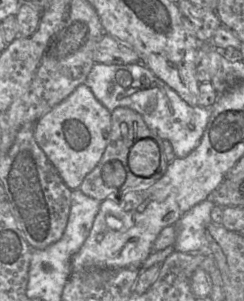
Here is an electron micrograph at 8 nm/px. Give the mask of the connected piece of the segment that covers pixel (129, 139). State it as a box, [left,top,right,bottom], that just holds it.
[79,107,170,202]

